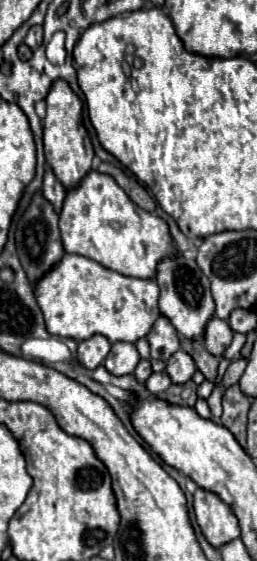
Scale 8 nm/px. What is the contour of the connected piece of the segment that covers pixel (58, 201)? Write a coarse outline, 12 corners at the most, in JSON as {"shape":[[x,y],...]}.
{"shape":[[46,168],[42,192],[60,212],[66,190],[62,182]]}

